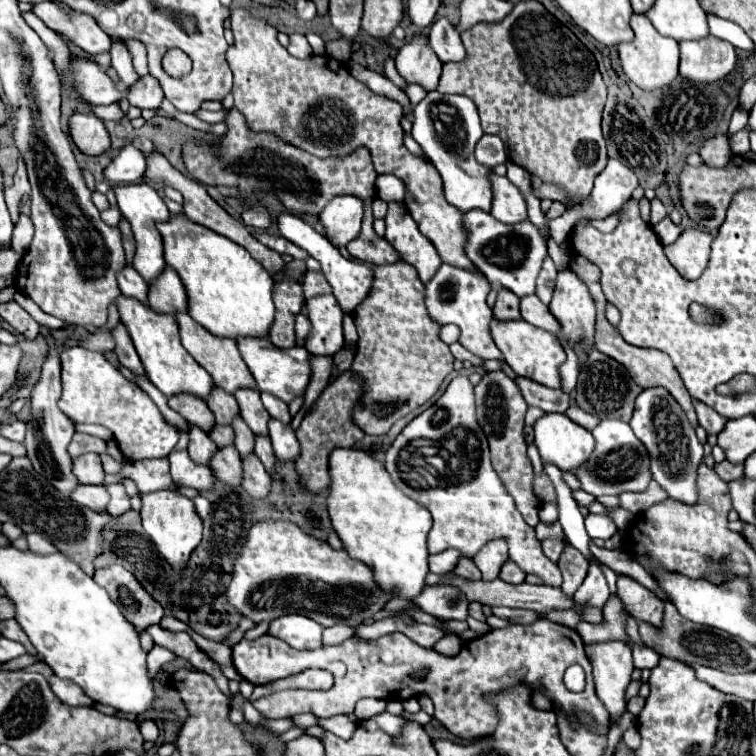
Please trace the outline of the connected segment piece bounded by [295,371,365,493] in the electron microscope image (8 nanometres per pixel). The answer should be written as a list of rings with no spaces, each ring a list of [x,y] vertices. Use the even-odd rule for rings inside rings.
[[[349,371],[343,373],[335,383],[327,385],[321,397],[315,401],[315,409],[301,421],[297,429],[297,439],[301,445],[301,453],[295,459],[297,475],[301,477],[301,489],[307,493],[319,493],[329,487],[329,453],[337,447],[353,447],[363,439],[363,431],[355,427],[351,421],[351,411],[361,397],[361,381],[353,377]]]

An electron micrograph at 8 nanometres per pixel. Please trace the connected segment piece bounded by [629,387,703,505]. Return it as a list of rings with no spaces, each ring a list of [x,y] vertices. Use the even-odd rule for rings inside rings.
[[[661,387],[645,389],[635,401],[635,413],[633,413],[629,425],[631,425],[633,433],[637,435],[637,439],[641,439],[643,445],[647,447],[647,453],[651,455],[651,477],[667,491],[667,495],[671,499],[675,499],[675,501],[679,501],[683,505],[695,505],[697,503],[697,469],[699,469],[699,465],[703,461],[703,445],[699,443],[699,439],[695,435],[695,429],[691,427],[687,415],[683,413],[683,409],[675,403],[675,399]],[[657,413],[661,413],[661,417],[667,417],[673,423],[669,423],[669,427],[667,427],[667,423],[661,423],[657,419]]]

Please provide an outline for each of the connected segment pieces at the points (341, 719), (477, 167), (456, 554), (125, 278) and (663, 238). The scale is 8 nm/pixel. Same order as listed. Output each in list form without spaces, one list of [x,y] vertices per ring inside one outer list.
[[[335,715],[335,717],[329,717],[329,719],[317,719],[317,725],[323,727],[325,731],[335,733],[341,739],[349,739],[355,731],[357,717],[355,715]]]
[[[437,91],[429,93],[413,111],[413,139],[423,149],[425,157],[435,165],[443,179],[443,195],[449,205],[457,207],[461,213],[481,209],[491,213],[493,187],[491,187],[491,167],[481,165],[475,159],[475,145],[481,139],[481,123],[477,107],[465,95],[441,95]]]
[[[449,549],[437,555],[429,555],[429,571],[435,575],[445,575],[449,571],[453,571],[453,567],[457,565],[457,561],[463,557],[461,551]]]
[[[125,265],[119,275],[117,275],[117,283],[119,283],[119,289],[123,295],[127,297],[133,297],[141,303],[147,305],[147,281],[133,269],[133,265]]]
[[[665,217],[661,223],[657,223],[657,225],[653,227],[653,231],[655,231],[655,235],[659,237],[659,241],[661,241],[663,245],[671,245],[671,243],[675,243],[675,239],[683,233],[683,229],[681,229],[679,225],[671,223],[669,217]]]

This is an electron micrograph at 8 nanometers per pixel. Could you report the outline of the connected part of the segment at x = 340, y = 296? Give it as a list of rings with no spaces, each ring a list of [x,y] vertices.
[[[283,213],[279,215],[277,219],[279,223],[279,229],[281,229],[281,235],[291,241],[293,245],[305,249],[313,259],[317,259],[321,263],[321,271],[325,275],[325,279],[329,281],[329,285],[333,287],[333,295],[339,303],[339,307],[343,307],[343,313],[349,315],[353,313],[353,309],[367,297],[369,289],[371,289],[371,265],[367,263],[361,263],[361,261],[349,261],[345,259],[335,245],[331,245],[323,235],[319,235],[309,223],[303,223],[301,219],[289,215],[289,213]]]

